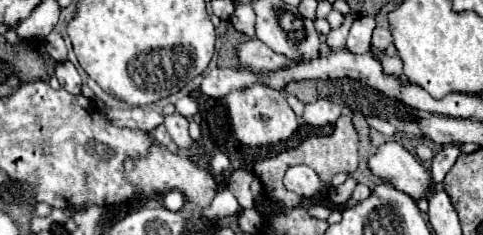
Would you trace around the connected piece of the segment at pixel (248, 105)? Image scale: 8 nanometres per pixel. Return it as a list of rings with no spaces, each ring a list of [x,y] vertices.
[[[256,83],[246,89],[236,89],[226,95],[226,107],[228,107],[232,127],[234,127],[238,141],[242,141],[244,145],[250,145],[250,147],[268,145],[274,141],[286,141],[298,129],[298,119],[286,101],[284,89],[278,91],[278,89],[272,89],[262,83]]]

